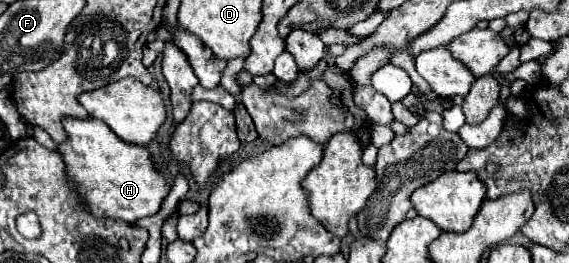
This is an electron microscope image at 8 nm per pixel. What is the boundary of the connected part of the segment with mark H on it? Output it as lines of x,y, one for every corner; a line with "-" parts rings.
65,119
63,127
69,139
59,145
59,153
67,163
67,175
73,179
75,189
95,217
111,217
133,223
141,217
159,213
171,187
163,173
155,169
147,147
125,143
99,119

